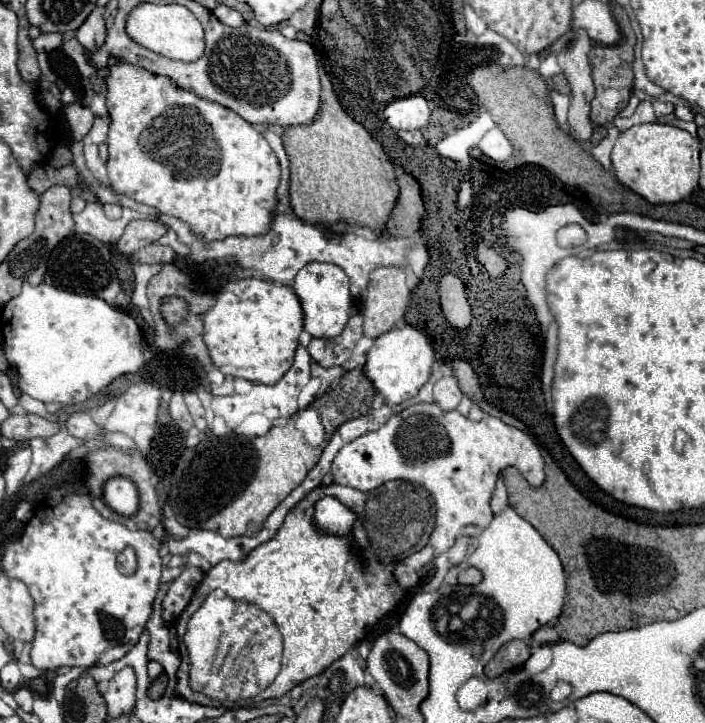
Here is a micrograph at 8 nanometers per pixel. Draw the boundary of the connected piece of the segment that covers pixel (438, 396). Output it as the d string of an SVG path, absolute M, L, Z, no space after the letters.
M454 376L448 378L440 378L434 384L434 402L442 408L442 410L456 410L456 406L462 400L462 392L458 388L458 380Z

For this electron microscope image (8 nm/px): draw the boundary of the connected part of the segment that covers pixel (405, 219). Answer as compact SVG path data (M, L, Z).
M404 168L396 170L396 178L400 182L400 198L396 210L392 210L392 216L388 220L388 232L390 236L410 236L418 230L424 216L424 202L420 194L422 188L412 174L404 172Z

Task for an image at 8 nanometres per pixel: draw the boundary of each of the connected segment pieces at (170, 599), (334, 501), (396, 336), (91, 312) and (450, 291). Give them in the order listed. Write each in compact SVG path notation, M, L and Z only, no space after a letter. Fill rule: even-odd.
M186 566L184 572L178 576L178 580L174 580L170 584L170 592L166 594L166 608L162 610L162 618L166 622L172 622L182 614L182 610L186 608L186 604L190 602L190 598L194 594L194 586L200 582L200 578L202 578L200 568Z
M322 496L314 504L314 526L320 532L332 534L332 536L350 536L352 526L358 518L350 508L346 508L338 498Z
M404 324L402 328L392 328L390 332L378 336L370 350L366 352L364 376L374 384L376 394L384 396L388 406L396 406L418 394L420 386L428 382L430 368L434 364L434 348L430 340L414 326Z
M24 284L22 292L4 306L2 320L8 332L4 334L4 354L18 372L18 386L24 394L44 404L82 404L106 388L114 378L138 372L144 366L144 338L136 320L128 312L96 296L82 296L48 284Z
M444 274L440 280L440 304L446 320L454 330L462 330L470 324L472 312L464 294L462 280L454 274Z

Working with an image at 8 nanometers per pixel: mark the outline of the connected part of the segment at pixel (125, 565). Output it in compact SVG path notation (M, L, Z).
M124 548L120 554L118 554L118 570L122 574L132 574L136 570L136 554L132 548Z

